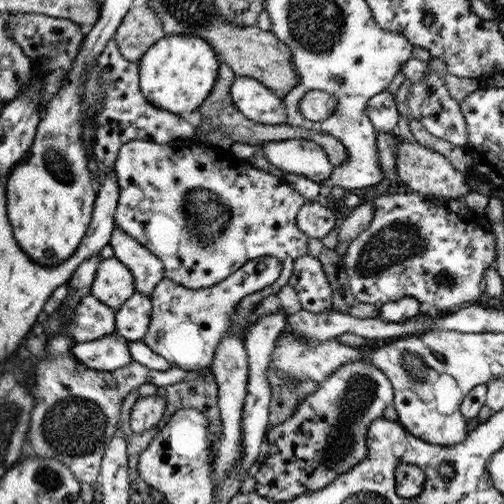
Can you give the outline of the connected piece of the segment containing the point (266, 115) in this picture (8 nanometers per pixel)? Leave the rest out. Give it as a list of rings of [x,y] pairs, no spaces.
[[[237,76],[232,81],[230,94],[234,106],[252,122],[282,124],[286,120],[282,96],[255,78]]]

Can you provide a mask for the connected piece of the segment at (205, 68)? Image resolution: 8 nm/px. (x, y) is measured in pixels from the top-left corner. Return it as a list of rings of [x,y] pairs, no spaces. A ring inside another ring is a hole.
[[[193,34],[166,35],[142,55],[139,63],[139,87],[146,100],[172,114],[194,112],[208,98],[219,75],[220,60],[215,50]]]

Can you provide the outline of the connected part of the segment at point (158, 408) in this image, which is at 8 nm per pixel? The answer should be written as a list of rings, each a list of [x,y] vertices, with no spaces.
[[[158,395],[142,396],[130,409],[130,427],[132,432],[142,434],[157,426],[166,410],[166,400]]]

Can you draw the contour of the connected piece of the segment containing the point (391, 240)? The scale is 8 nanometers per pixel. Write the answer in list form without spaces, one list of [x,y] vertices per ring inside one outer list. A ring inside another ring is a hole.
[[[416,192],[381,195],[372,204],[375,213],[366,230],[363,230],[346,249],[343,256],[351,293],[366,304],[377,307],[411,296],[420,302],[436,306],[440,313],[456,311],[466,303],[476,303],[486,288],[484,272],[496,260],[495,236],[486,215],[471,211],[464,200],[443,200],[436,196]]]

